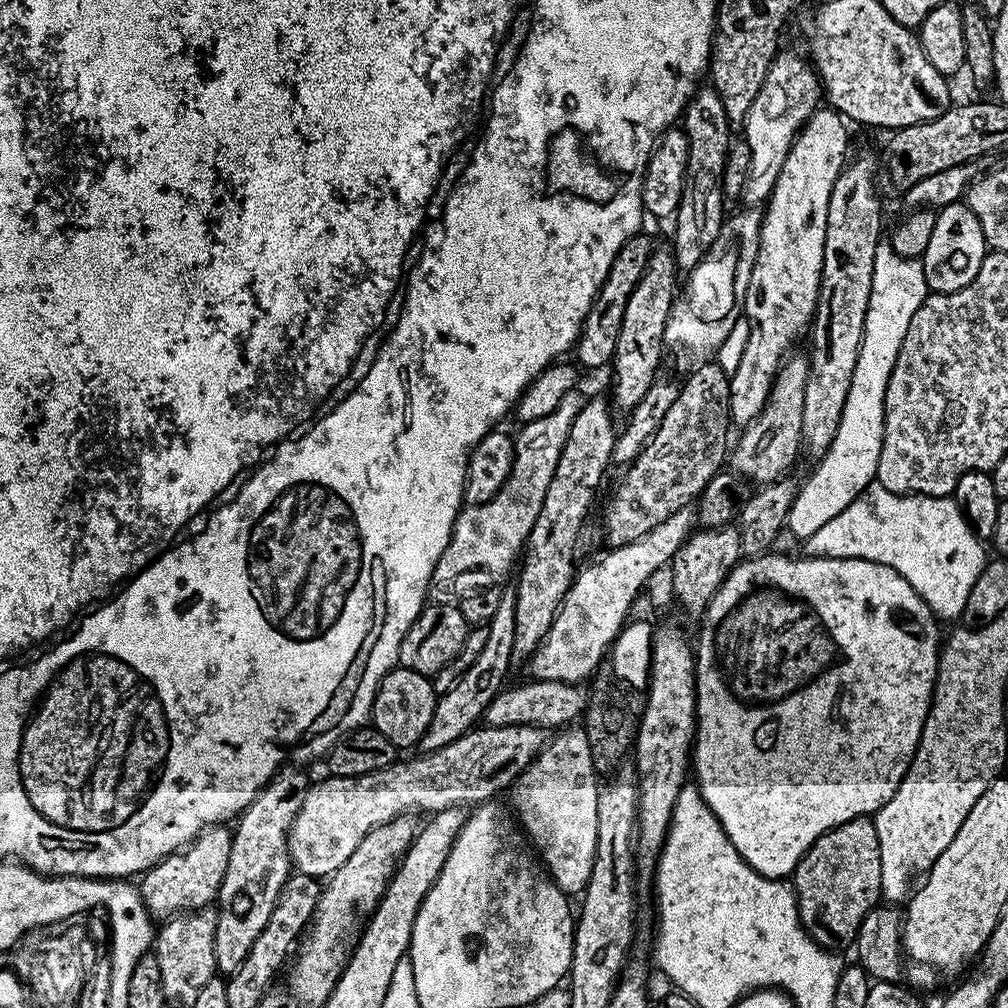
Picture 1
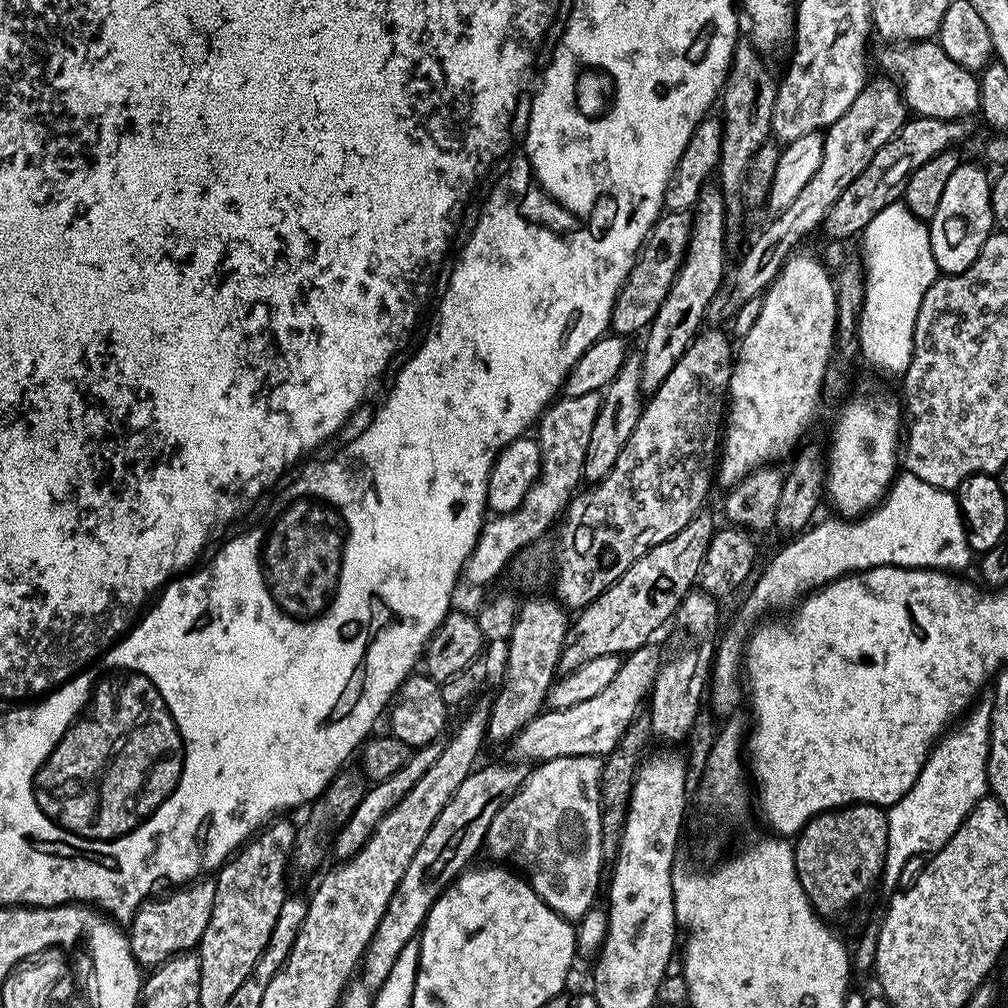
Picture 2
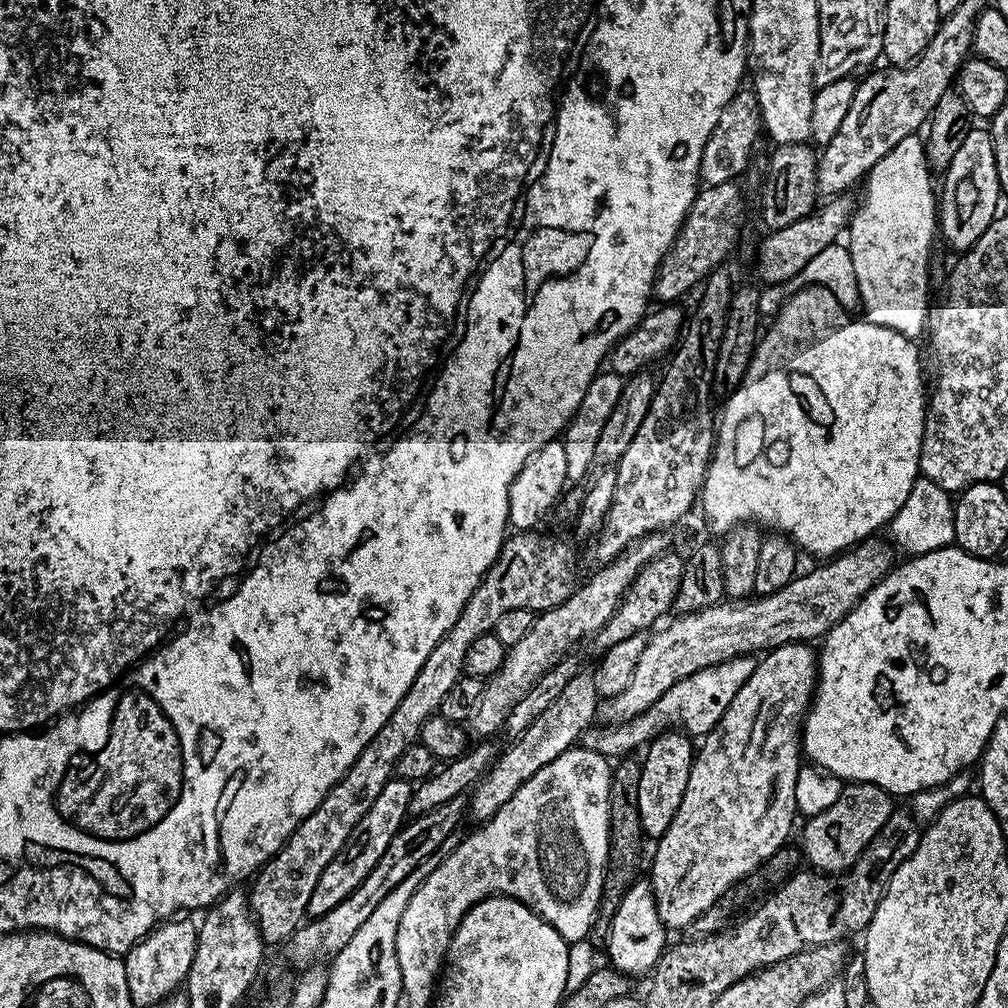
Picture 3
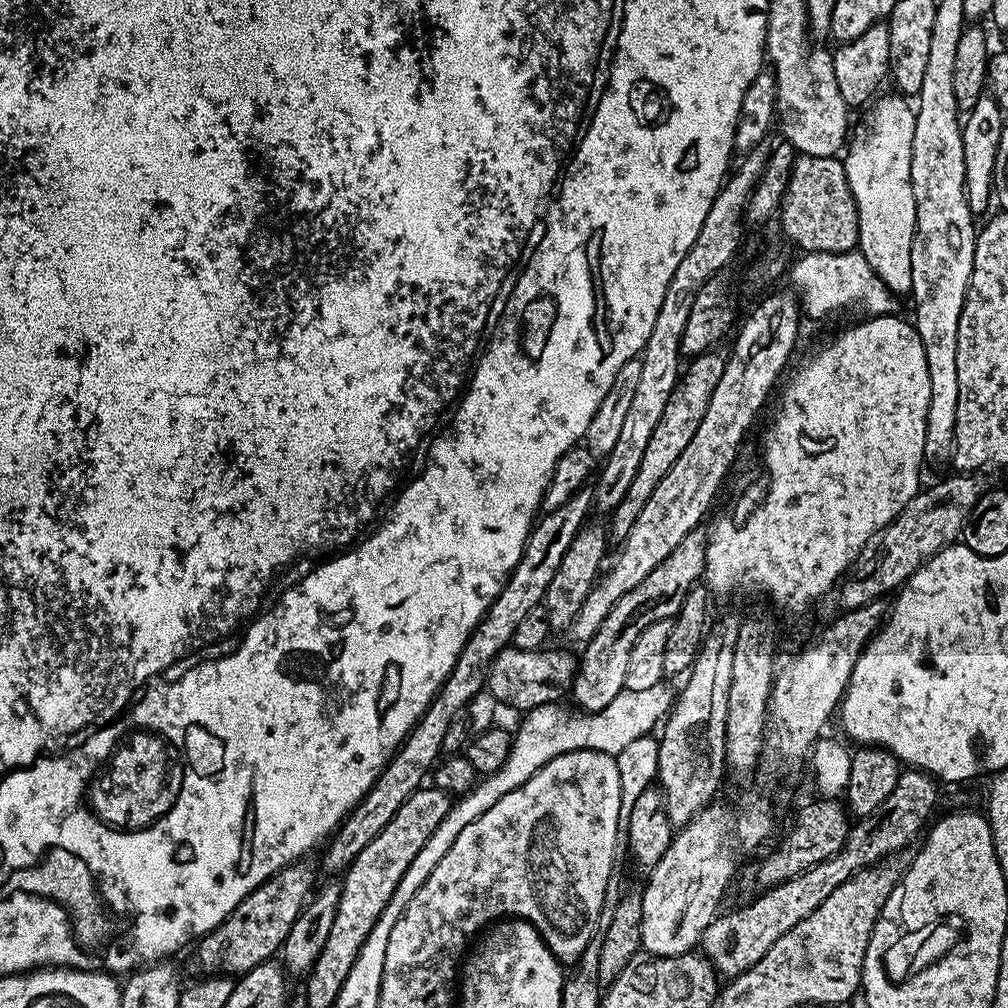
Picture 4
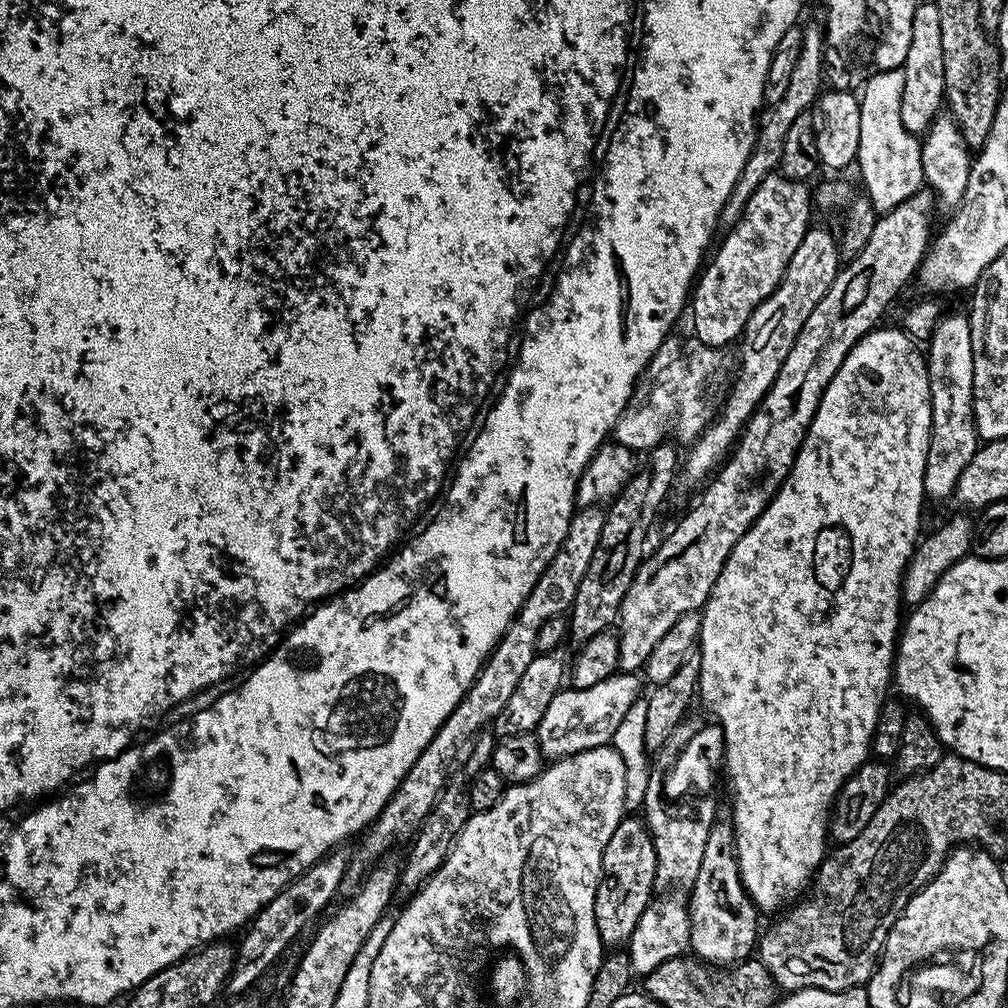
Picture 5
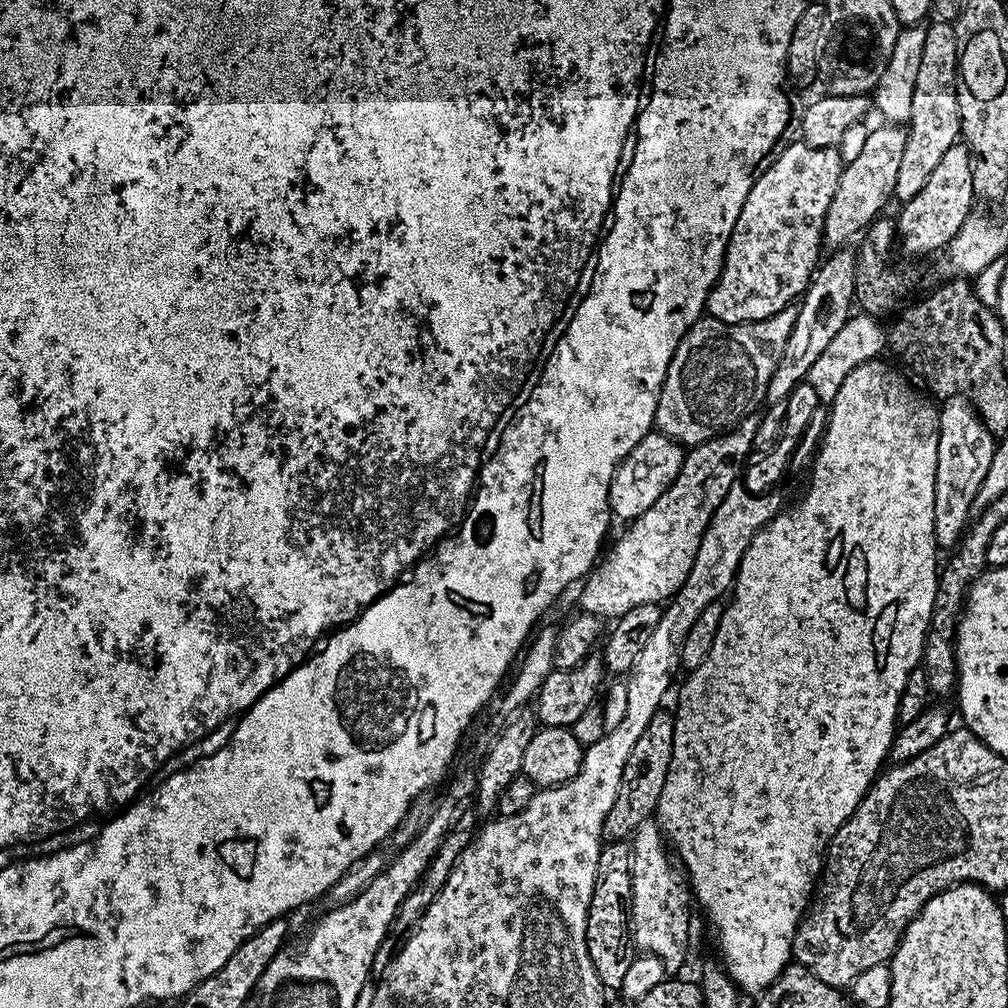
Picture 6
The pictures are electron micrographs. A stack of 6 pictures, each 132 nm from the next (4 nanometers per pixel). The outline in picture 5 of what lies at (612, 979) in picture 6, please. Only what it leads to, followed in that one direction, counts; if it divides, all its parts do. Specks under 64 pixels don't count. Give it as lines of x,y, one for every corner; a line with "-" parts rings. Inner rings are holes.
625,815
618,826
614,826
614,834
610,834
606,850
602,850
600,881
594,898
594,922
605,949
623,949
631,940
638,918
642,918
657,891
657,866
658,858
654,854
654,842
647,824
639,815

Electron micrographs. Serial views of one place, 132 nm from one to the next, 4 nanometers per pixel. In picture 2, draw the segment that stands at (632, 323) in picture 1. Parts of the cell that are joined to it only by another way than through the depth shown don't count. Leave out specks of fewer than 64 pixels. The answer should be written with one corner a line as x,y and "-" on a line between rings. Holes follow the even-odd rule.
629,354
625,356
616,377
608,383
607,388
603,389
598,418
594,418
594,430
590,433
590,446
586,446
584,480
589,485
599,484
602,478
606,478
606,474
610,474
610,470
614,470
614,462
618,462
622,446
630,442
630,434
634,434
634,426
638,426
642,407
641,378
642,366
639,355

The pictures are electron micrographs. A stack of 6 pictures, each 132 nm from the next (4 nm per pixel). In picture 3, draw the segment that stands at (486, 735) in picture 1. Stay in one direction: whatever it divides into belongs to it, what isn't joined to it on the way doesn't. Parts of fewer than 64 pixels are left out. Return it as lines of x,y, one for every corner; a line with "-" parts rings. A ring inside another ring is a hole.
880,538
861,540
859,544
852,545
835,558
821,563
824,564
821,568
816,568
813,572
806,573
805,576
804,573
797,575
795,580
782,586
782,590
772,592
769,596
757,595
755,598
742,600
728,598
709,608
677,615
675,617
677,620
669,619
663,625
665,628
656,637
653,635
649,639
646,650
642,650
642,658
638,658
638,666
634,668
634,678
630,678
630,686
626,686
626,690
622,690
622,694
607,697
599,705
599,719
613,725
634,718
652,706
670,686
674,686
674,682
680,682
682,678
686,678
698,670
706,670
715,664
732,660
735,656
760,654
765,650
793,642
819,641
835,624
842,622
842,618
846,618
846,614
850,614
850,610
854,610
856,603
883,576
887,576
892,571
894,567
893,545
887,539
885,541
876,539

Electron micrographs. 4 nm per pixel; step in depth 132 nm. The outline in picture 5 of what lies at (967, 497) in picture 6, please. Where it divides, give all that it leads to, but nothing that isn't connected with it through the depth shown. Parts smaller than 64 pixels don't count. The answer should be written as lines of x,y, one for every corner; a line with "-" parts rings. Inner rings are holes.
962,311
942,315
926,343
926,363
932,399
932,433
926,458
924,494
929,501
944,500
955,493
962,470
970,466
978,447
976,423
972,413
974,398
974,354
972,327

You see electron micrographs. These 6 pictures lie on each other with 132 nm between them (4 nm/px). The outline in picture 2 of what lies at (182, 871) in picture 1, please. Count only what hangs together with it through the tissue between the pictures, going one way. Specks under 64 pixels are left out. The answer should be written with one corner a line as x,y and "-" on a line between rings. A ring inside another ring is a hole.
197,878
187,886
177,887
169,896
149,898
141,904
126,928
128,945
136,963
145,969
157,968
179,952
191,952
206,934
210,914
214,910
216,881
212,878

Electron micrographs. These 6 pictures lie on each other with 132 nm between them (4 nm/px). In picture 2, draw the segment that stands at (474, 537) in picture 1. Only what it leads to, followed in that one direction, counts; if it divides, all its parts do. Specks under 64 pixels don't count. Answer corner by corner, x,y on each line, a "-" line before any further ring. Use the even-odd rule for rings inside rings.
600,392
564,396
545,408
544,415
538,421
540,476
513,512
496,514
485,519
478,542
470,558
464,563
462,580
465,585
468,583
480,588
483,584
490,583
512,559
515,561
521,553
531,549
535,545
532,543
552,523
553,527
561,519
568,503
577,495
581,487
579,484
584,480
586,446
590,446
590,433
594,430
594,418
598,418
600,398

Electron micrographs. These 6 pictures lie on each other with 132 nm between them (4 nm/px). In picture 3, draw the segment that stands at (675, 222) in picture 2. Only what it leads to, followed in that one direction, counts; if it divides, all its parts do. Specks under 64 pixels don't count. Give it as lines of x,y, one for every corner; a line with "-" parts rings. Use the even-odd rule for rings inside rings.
722,182
718,186
701,187
697,191
694,202
682,222
680,232
677,234
675,242
672,243
672,249
664,255
660,269
656,271
655,299
660,299
660,302
683,301
683,296
692,287
695,289
711,272
716,271
725,263
724,259
731,254
740,240
740,223
744,220
743,214
740,213
740,188
738,185
739,183
736,182

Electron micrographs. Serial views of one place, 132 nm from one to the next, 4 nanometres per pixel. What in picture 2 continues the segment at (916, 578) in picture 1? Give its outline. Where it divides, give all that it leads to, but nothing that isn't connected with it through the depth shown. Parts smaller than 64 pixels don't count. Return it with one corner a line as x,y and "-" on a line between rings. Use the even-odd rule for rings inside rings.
904,472
893,480
888,495
870,512
859,518
835,518
813,523
803,532
793,535
789,544
784,544
768,560
764,569
759,569
754,583
747,589
748,597
740,604
736,617
728,629
722,632
722,639
717,643
716,655
710,673
711,711
717,717
728,718
742,700
742,661
744,650
753,635
754,629
765,619
764,612
780,614
783,608
791,609
801,598
813,593
826,584
854,572
865,572
867,568
935,568
949,574
959,573
959,568
974,560
972,547
968,544
968,530
964,527
964,517
960,514
960,504
949,489
935,488
922,478

